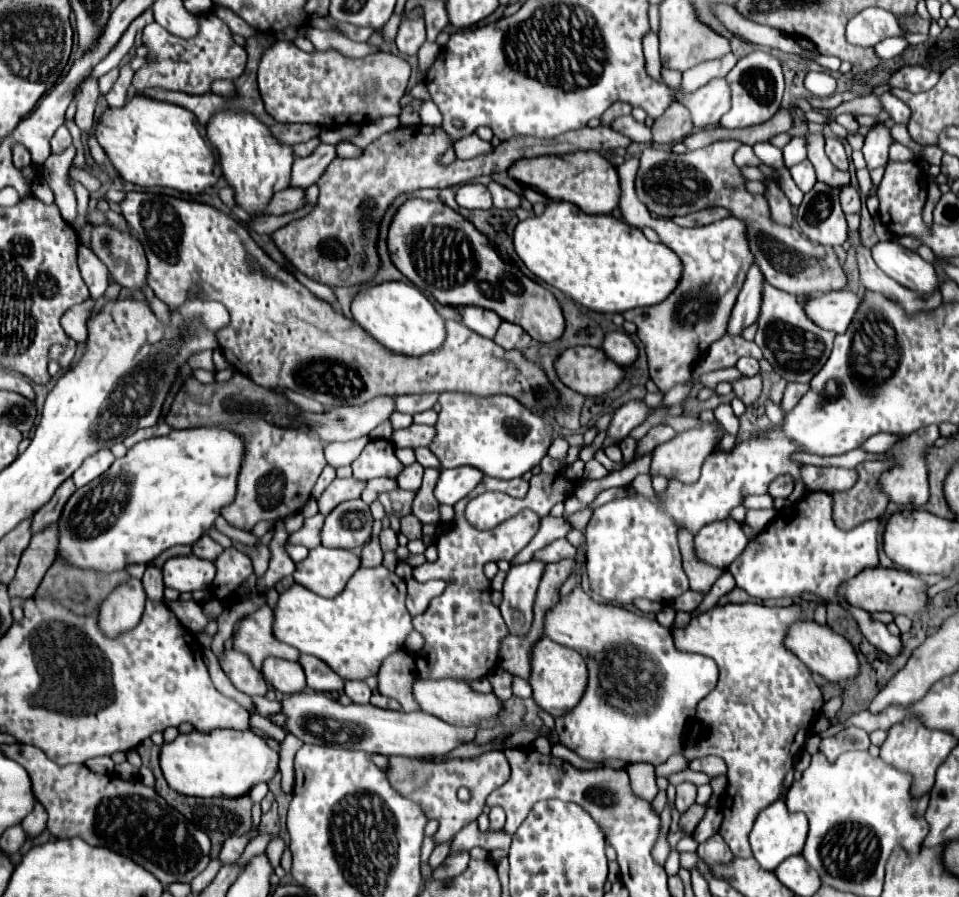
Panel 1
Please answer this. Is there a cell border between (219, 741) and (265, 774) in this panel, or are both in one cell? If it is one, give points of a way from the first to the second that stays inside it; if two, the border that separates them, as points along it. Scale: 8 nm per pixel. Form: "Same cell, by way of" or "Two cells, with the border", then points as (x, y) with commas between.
Same cell, by way of (265, 776)

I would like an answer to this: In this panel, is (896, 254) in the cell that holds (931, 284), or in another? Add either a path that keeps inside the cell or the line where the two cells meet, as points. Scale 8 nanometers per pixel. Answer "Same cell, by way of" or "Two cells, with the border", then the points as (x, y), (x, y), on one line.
Same cell, by way of (899, 264)

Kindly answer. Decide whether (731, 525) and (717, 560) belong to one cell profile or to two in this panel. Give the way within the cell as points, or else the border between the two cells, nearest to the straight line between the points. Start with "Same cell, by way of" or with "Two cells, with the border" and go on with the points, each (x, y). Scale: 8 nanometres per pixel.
Same cell, by way of (728, 537)

